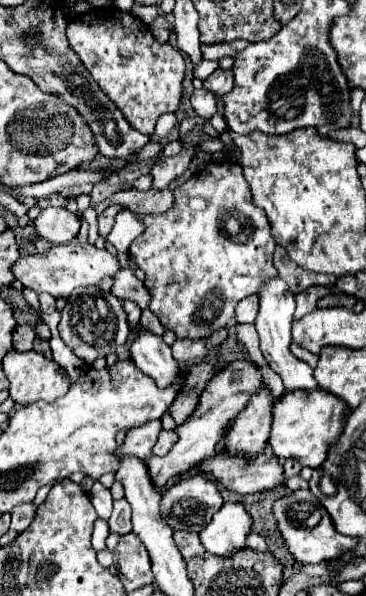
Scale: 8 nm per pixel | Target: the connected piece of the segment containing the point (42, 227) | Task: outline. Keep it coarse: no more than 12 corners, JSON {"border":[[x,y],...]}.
{"border":[[46,208],[38,236],[66,244],[80,232],[78,212]]}

